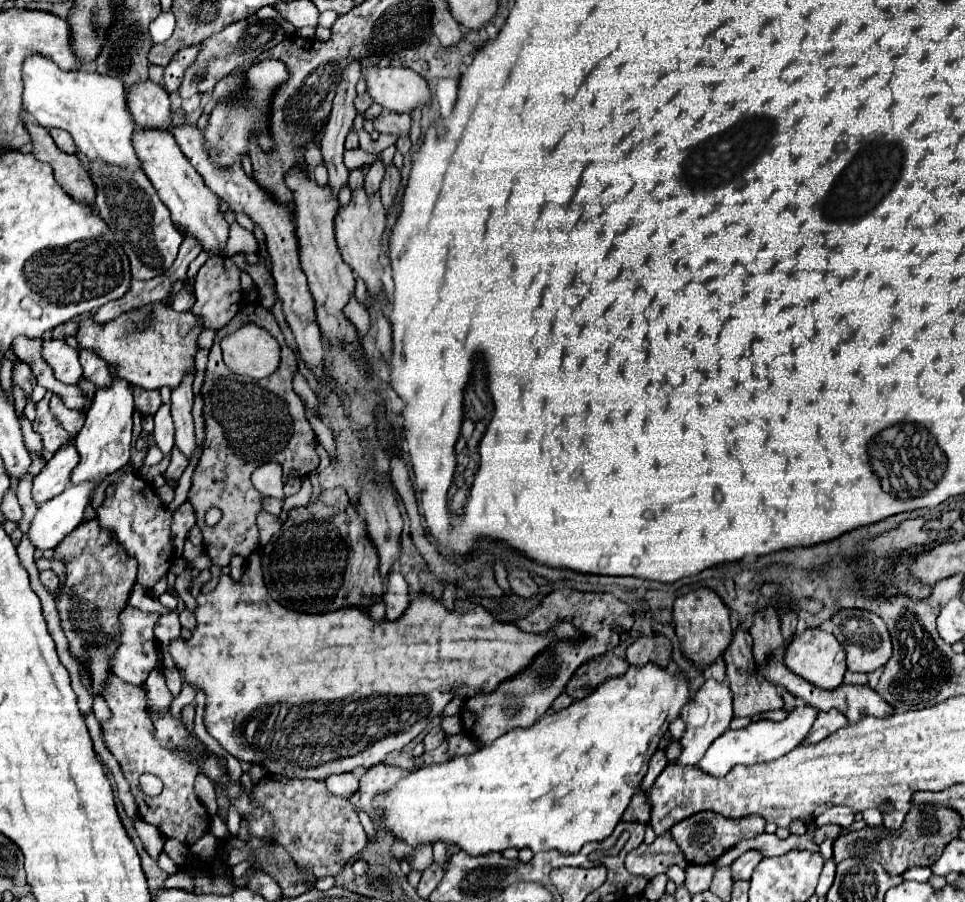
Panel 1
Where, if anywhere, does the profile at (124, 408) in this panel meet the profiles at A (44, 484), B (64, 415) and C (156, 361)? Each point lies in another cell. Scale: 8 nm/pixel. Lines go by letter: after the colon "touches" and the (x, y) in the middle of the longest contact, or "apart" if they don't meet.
A: touches (77, 464)
B: touches (82, 424)
C: touches (119, 374)

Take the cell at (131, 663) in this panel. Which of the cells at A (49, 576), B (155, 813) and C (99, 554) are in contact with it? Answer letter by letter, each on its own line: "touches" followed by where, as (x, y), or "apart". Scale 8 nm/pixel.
A: apart
B: touches (126, 681)
C: touches (119, 639)

